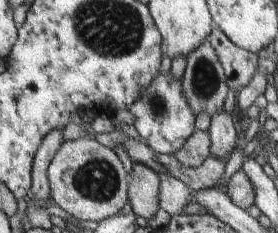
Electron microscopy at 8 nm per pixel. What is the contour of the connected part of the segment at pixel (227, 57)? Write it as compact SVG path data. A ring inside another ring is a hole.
M218 28L211 31L208 41L223 69L228 90L237 94L256 73L258 57L254 52L237 48Z

